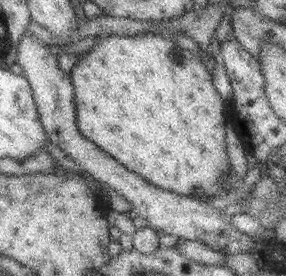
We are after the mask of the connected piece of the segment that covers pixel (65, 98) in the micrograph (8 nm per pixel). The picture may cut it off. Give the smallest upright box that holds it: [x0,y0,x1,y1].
[17,33,256,255]

